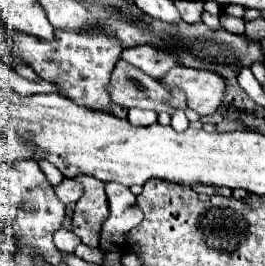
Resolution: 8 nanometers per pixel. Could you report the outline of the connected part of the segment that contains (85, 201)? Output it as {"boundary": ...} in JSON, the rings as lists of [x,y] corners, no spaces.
{"boundary":[[[80,174],[76,178],[84,184],[84,194],[76,202],[76,210],[72,216],[72,232],[82,238],[82,242],[90,248],[98,246],[100,226],[108,218],[108,200],[104,192],[104,182]]]}

